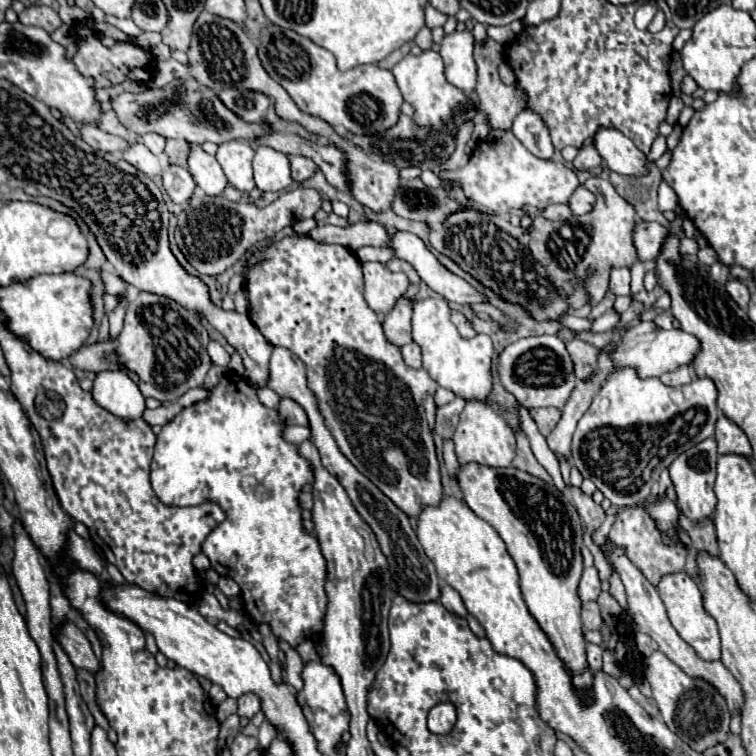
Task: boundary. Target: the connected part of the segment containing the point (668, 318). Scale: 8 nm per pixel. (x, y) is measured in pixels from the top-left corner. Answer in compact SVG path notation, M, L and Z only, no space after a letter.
M666 310L666 312L662 312L662 314L658 314L656 318L654 318L654 322L656 322L656 326L660 326L660 328L680 328L680 322Z

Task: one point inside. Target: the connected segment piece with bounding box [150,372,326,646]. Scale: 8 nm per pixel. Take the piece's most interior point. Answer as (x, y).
(227, 449)

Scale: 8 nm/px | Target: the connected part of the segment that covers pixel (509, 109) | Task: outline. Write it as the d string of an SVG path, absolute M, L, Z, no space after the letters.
M474 24L472 36L474 36L474 60L476 60L476 66L478 66L476 94L478 94L478 100L480 100L480 110L484 110L490 116L490 126L492 128L508 130L512 126L512 118L516 118L516 114L526 108L528 96L524 94L524 90L518 84L506 86L506 84L500 82L498 66L500 66L502 56L504 56L504 46L498 44L496 40L488 38L484 24Z

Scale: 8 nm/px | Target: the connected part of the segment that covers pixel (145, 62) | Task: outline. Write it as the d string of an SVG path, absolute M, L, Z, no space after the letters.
M78 28L76 30L78 38L80 38L80 48L78 54L72 58L76 62L76 68L82 74L88 74L96 80L96 88L106 88L124 80L134 80L134 82L148 82L150 74L152 74L152 56L142 50L136 44L128 44L128 42L116 42L114 48L106 48L100 38L88 30L88 28Z

